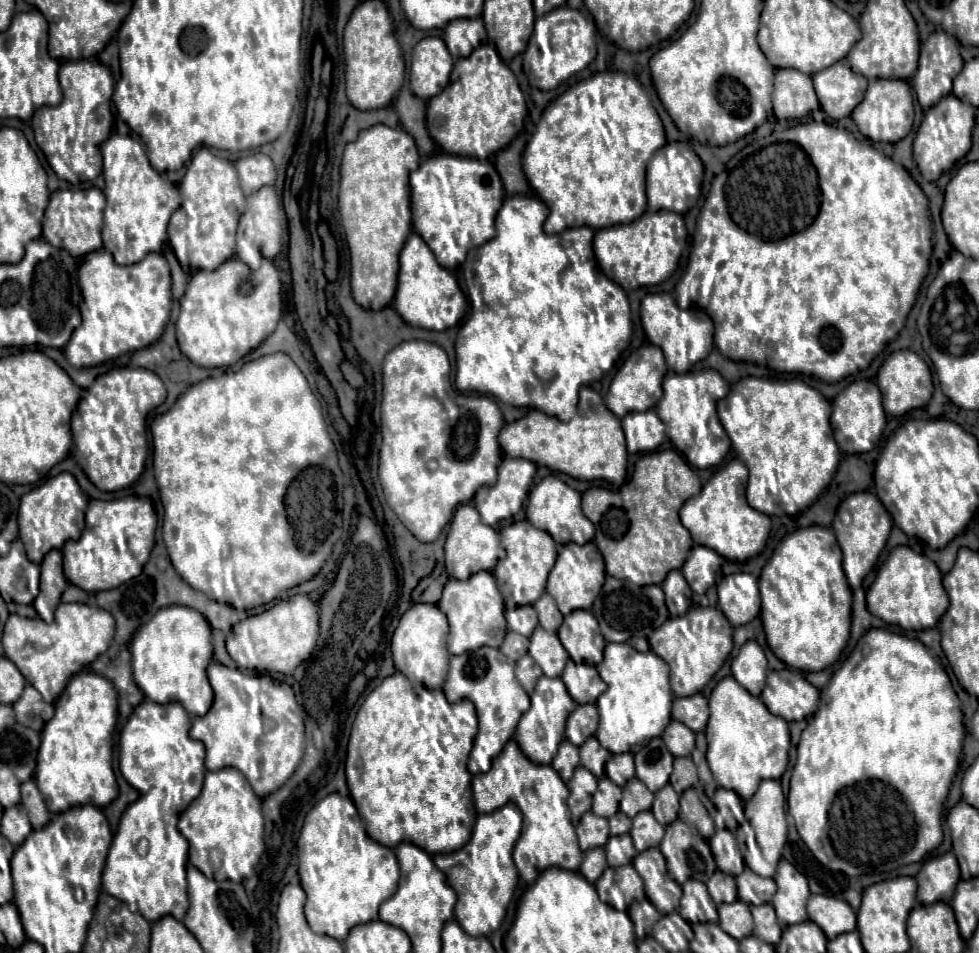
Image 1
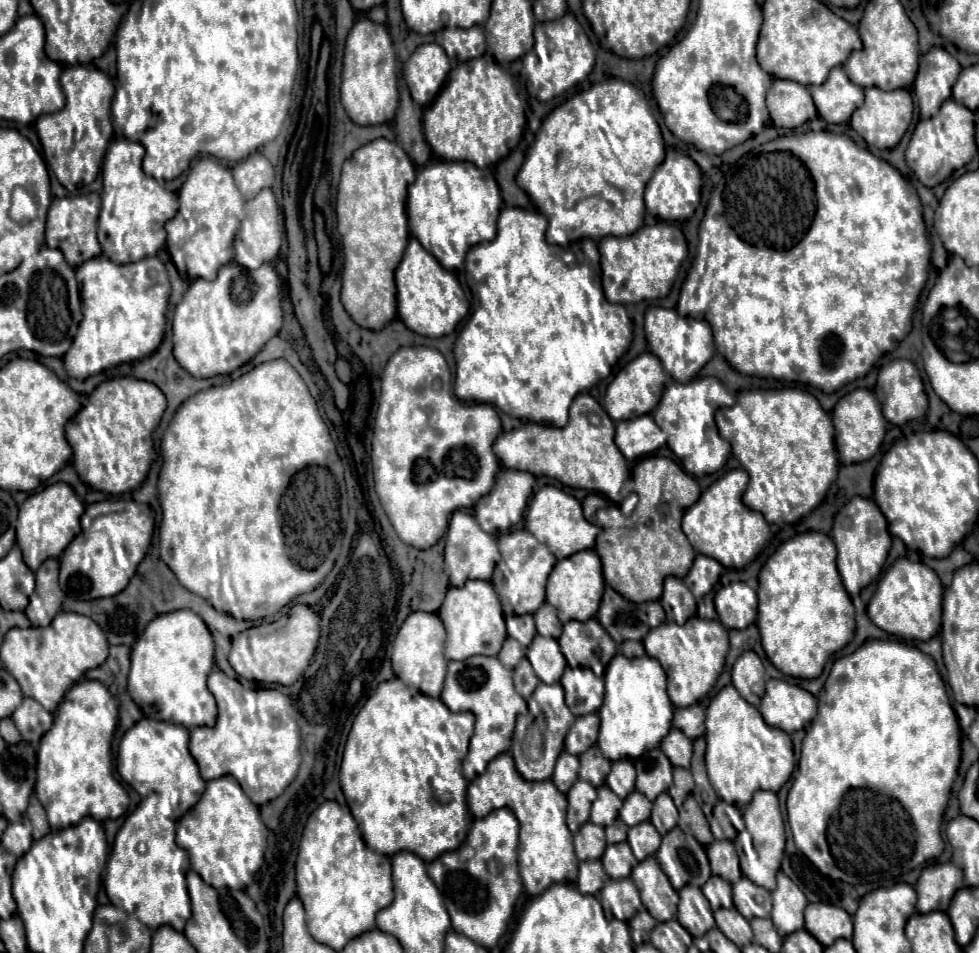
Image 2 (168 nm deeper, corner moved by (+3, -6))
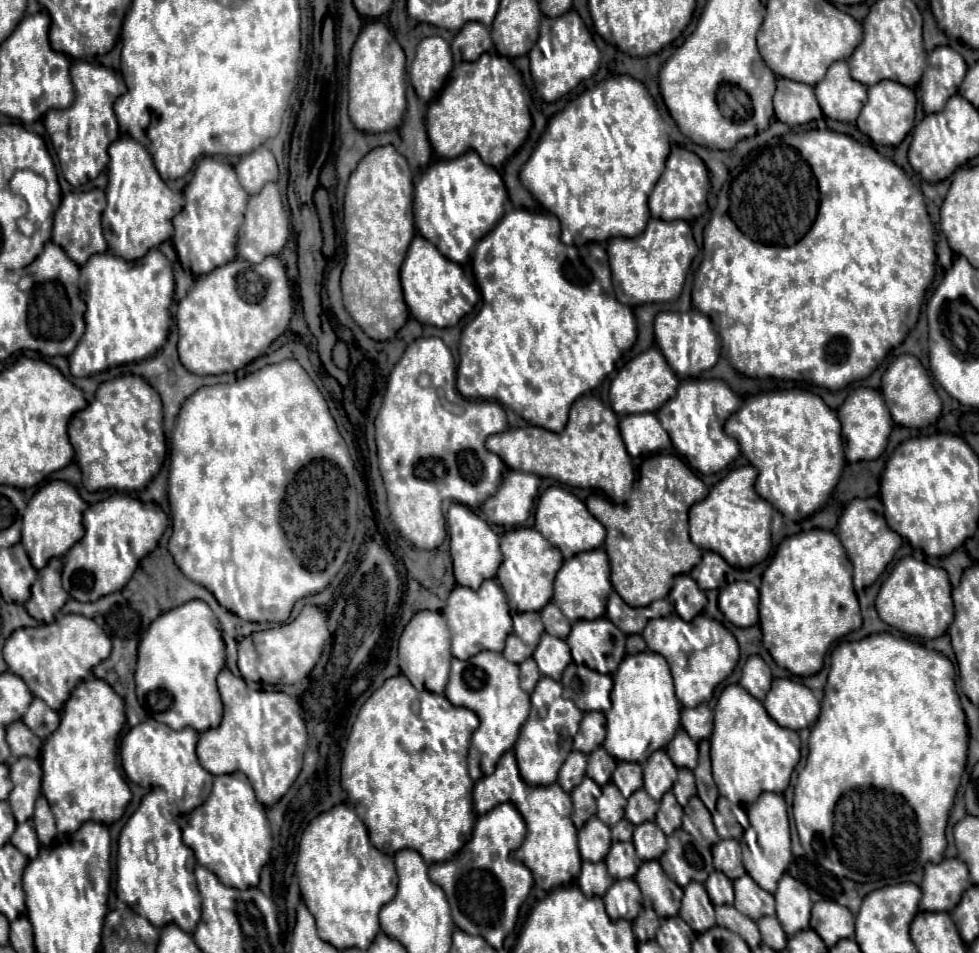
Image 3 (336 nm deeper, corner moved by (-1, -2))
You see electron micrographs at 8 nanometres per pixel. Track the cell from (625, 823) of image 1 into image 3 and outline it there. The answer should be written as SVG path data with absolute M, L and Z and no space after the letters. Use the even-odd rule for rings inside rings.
M622 819L612 827L612 841L632 841L634 825L628 819Z

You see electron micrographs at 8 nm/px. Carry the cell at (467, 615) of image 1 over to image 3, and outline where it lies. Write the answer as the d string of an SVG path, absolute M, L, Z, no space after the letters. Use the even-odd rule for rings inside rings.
M486 579L478 591L456 585L448 597L442 615L448 621L452 635L452 655L456 659L470 659L480 651L502 651L506 637L512 633L512 617L508 613L506 593L496 579Z

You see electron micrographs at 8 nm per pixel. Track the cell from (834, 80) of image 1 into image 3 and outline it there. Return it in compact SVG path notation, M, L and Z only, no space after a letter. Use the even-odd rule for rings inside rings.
M846 61L832 63L826 77L814 87L814 91L816 91L816 99L820 99L820 107L822 107L824 115L830 119L836 119L836 121L854 123L858 119L860 107L864 107L864 103L866 103L866 85L862 85L850 77L850 69L848 69Z

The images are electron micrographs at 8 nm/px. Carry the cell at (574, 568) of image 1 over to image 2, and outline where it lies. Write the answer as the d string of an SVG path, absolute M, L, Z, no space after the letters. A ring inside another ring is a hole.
M580 551L574 553L572 557L566 557L556 563L554 571L548 577L548 587L546 587L546 601L556 607L558 617L562 623L566 621L588 621L596 615L600 599L604 593L604 577L602 577L602 563L596 551Z

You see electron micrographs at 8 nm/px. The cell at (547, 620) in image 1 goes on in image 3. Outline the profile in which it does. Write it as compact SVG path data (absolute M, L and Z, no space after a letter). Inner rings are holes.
M552 601L540 611L540 615L542 615L542 623L544 623L544 629L548 635L566 639L566 635L570 631L570 621L564 617L564 613Z

